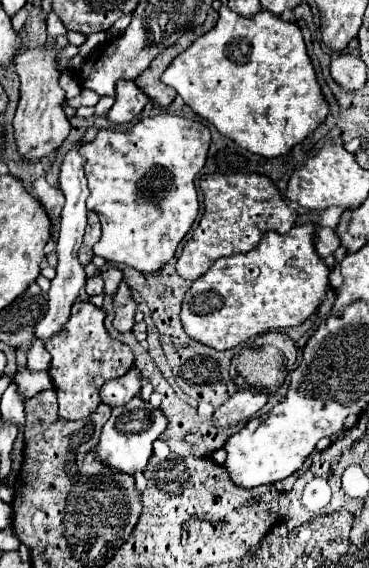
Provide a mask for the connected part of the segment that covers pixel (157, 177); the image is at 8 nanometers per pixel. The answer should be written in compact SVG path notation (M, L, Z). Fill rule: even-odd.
M164 113L164 115L154 115L154 117L144 117L140 123L136 123L130 131L98 131L96 139L90 141L90 143L84 143L80 147L80 155L86 159L86 179L88 179L88 189L90 189L90 197L88 197L88 209L98 213L100 217L100 223L102 223L102 237L100 241L92 247L94 255L98 257L104 257L106 261L112 261L112 263L120 263L120 265L128 265L140 273L156 273L164 267L164 263L168 263L180 241L186 237L186 233L192 229L194 221L196 221L196 215L198 215L198 199L196 199L196 187L194 187L194 177L198 175L198 171L204 167L206 163L206 155L208 155L208 147L210 147L210 131L206 125L198 123L198 121L192 121L192 119L184 119L184 117L178 117L178 115L170 115L170 113ZM138 205L146 205L150 209L138 209Z

